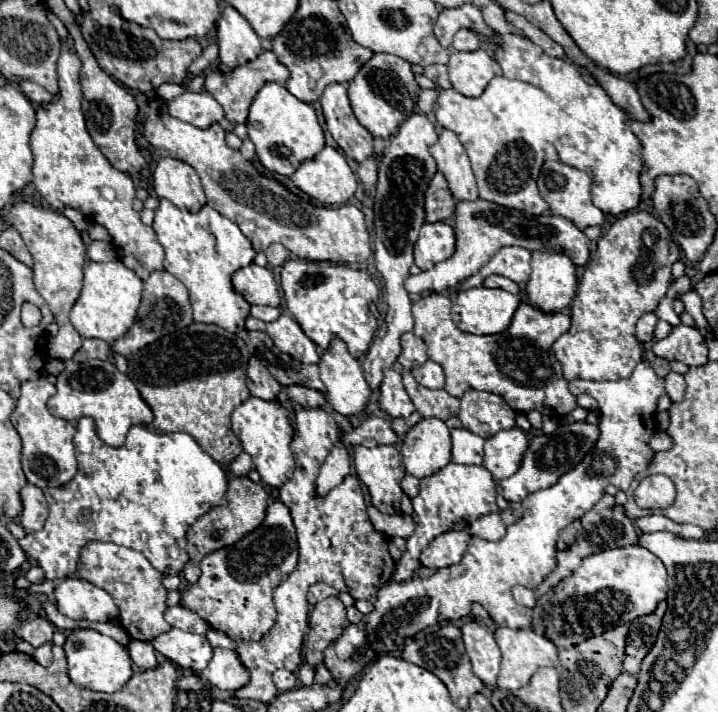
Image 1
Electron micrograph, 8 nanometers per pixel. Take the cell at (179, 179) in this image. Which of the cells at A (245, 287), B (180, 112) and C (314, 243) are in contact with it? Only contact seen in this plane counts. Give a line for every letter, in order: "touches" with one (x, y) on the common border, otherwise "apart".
A: apart
B: apart
C: touches (193, 169)

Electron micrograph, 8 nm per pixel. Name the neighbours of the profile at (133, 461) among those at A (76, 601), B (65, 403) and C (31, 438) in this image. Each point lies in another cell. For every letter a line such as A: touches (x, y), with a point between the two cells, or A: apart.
A: touches (66, 577)
B: touches (101, 439)
C: touches (66, 483)

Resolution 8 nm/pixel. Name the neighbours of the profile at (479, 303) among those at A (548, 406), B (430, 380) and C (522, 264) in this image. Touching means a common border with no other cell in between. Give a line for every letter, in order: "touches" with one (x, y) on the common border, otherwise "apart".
A: touches (476, 333)
B: apart
C: touches (468, 289)

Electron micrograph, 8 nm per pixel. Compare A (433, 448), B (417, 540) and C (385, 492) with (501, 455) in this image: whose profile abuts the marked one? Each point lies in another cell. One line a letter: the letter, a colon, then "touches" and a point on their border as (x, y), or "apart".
A: apart
B: touches (490, 473)
C: apart

